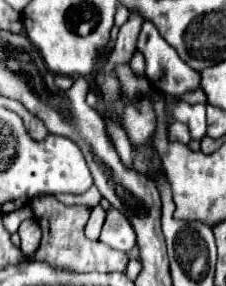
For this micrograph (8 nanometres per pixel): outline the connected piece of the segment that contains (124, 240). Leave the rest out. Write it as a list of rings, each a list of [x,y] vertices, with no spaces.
[[[109,209],[105,225],[101,229],[101,241],[105,245],[125,251],[125,253],[133,251],[135,249],[135,231],[131,229],[127,215],[123,215],[117,209]]]

